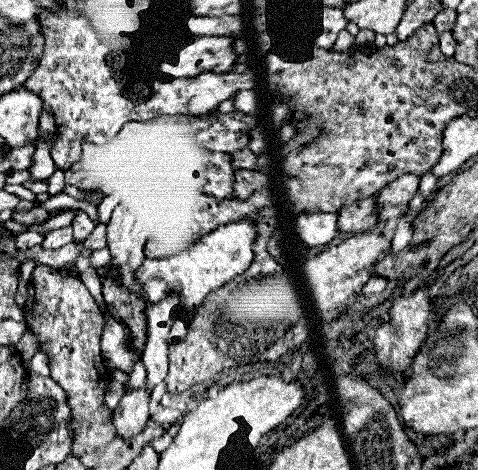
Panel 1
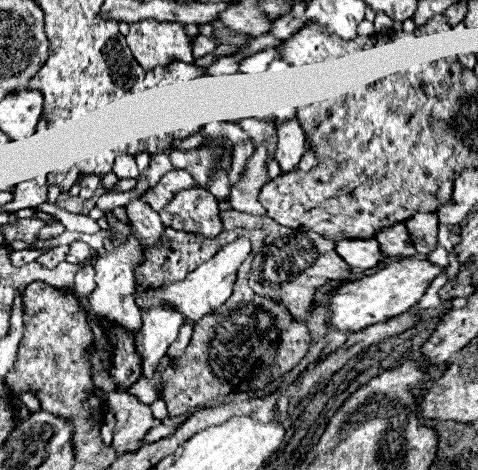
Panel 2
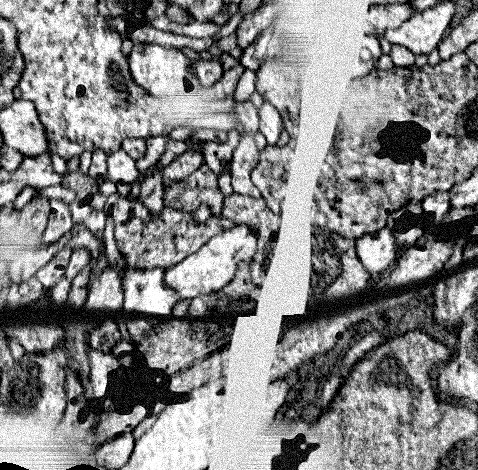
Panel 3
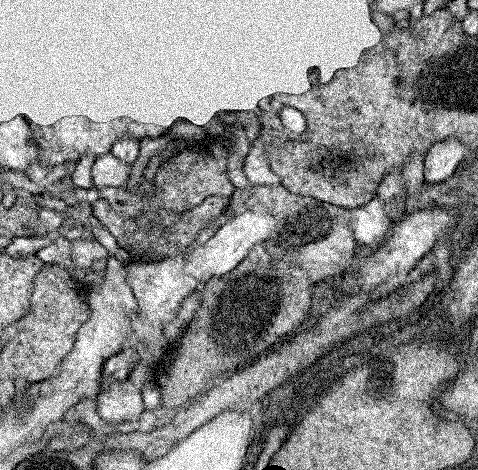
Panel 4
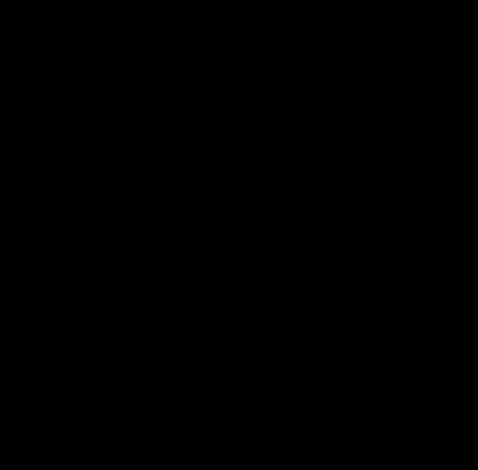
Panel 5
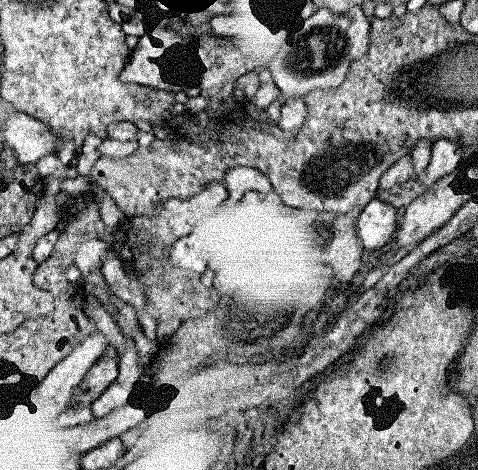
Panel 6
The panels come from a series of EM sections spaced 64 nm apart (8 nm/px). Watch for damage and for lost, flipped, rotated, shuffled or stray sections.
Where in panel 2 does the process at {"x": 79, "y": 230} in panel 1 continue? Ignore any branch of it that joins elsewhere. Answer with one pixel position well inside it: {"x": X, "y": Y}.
{"x": 79, "y": 250}

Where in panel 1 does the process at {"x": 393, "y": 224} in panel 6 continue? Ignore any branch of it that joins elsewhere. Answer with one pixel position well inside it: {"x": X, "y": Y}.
{"x": 315, "y": 227}

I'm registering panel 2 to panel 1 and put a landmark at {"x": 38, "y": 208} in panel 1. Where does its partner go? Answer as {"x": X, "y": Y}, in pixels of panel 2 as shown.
{"x": 28, "y": 228}

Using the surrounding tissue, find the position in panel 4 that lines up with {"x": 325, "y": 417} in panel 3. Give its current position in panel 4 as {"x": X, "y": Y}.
{"x": 299, "y": 434}

